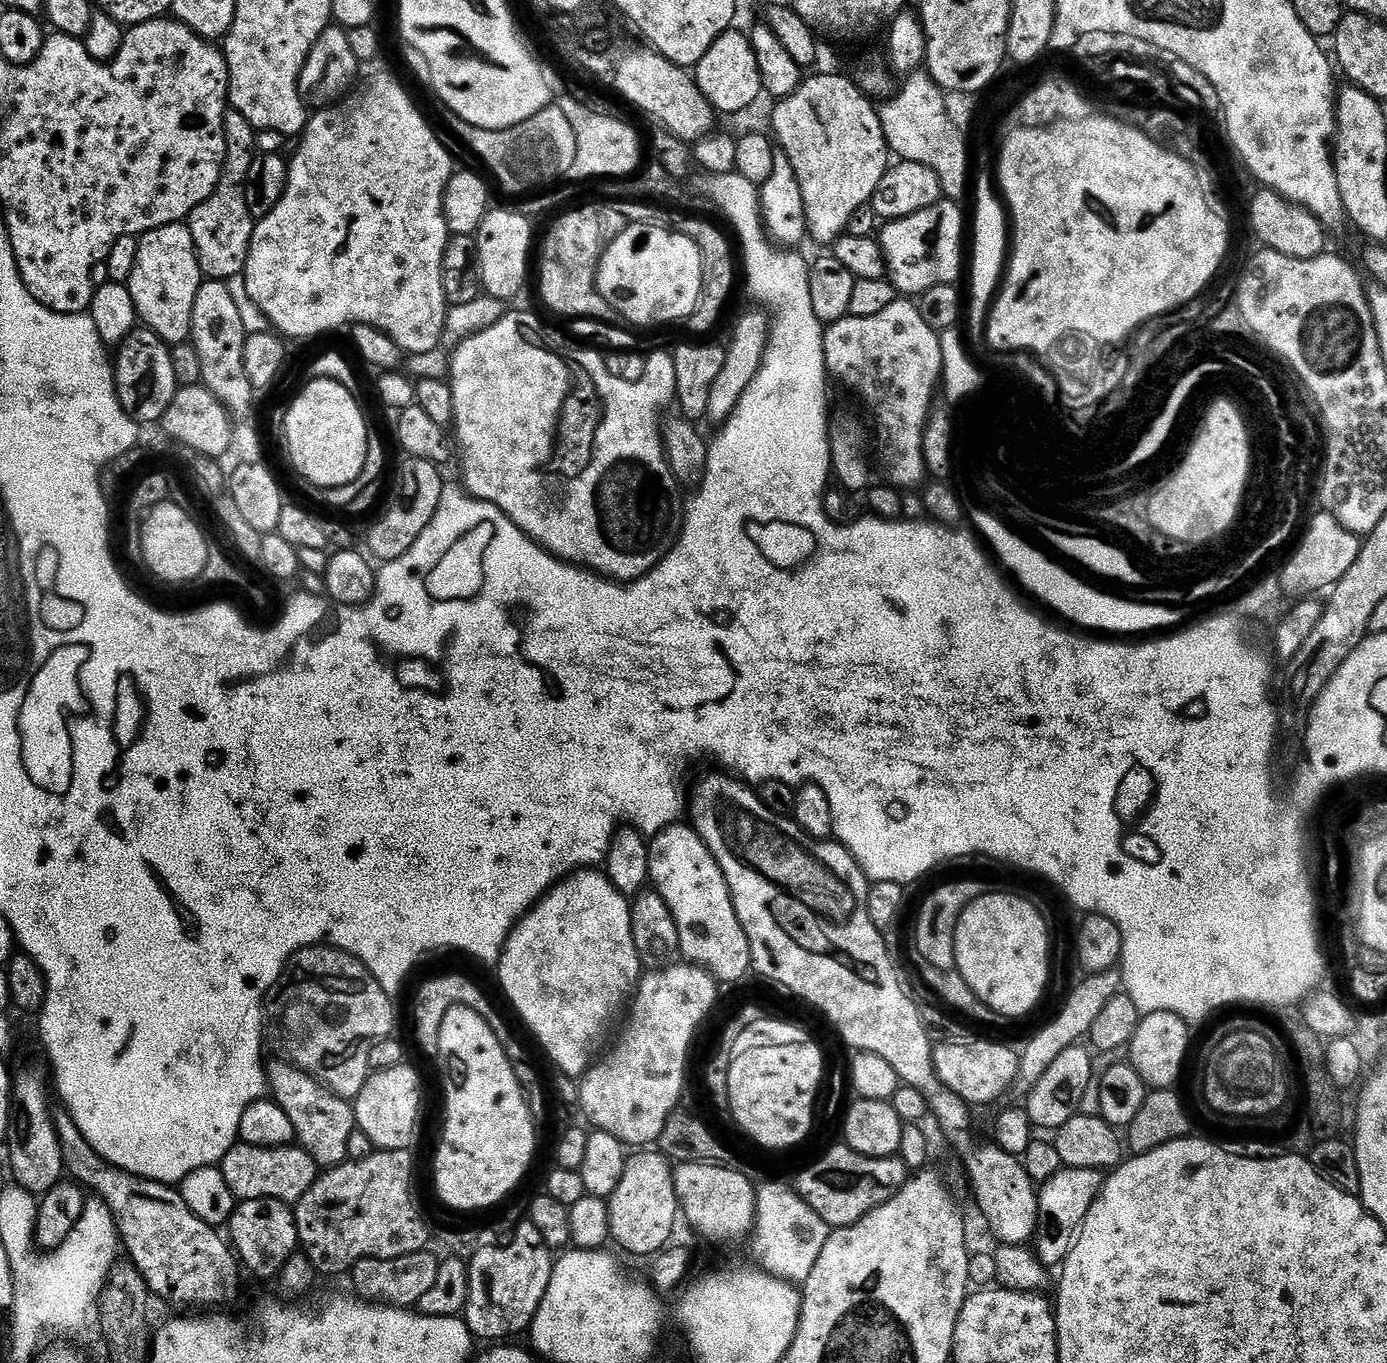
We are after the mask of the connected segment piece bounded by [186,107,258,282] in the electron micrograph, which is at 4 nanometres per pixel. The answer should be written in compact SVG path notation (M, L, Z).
M229 107L224 114L224 167L220 170L220 181L216 189L206 197L193 212L186 217L190 234L194 238L196 257L200 263L201 277L209 280L228 281L232 275L244 271L244 262L248 257L248 246L252 241L254 218L246 206L244 187L246 174L250 174L250 166L254 159L257 129L252 127L238 110Z

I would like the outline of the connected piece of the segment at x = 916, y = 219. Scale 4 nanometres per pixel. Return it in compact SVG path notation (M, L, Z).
M941 198L935 204L926 205L924 208L904 216L900 220L890 220L883 225L884 229L878 232L878 239L880 241L880 249L884 252L884 262L886 265L887 279L891 280L892 285L896 287L897 293L903 294L908 298L919 298L926 290L930 290L939 284L956 284L960 276L960 259L964 256L964 216L960 213L961 205L955 200Z

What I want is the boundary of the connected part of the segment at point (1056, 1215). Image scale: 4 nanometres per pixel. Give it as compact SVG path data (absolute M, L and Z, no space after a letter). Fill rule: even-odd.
M1069 1168L1059 1169L1044 1186L1041 1185L1038 1195L1039 1222L1034 1237L1034 1251L1045 1267L1054 1268L1061 1265L1071 1248L1073 1236L1083 1223L1083 1218L1090 1205L1096 1199L1102 1184L1095 1176L1092 1168Z

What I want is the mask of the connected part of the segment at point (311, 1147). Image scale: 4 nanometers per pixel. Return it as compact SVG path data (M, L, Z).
M280 1058L277 1064L267 1065L266 1084L267 1087L268 1084L272 1087L271 1095L286 1114L286 1118L290 1118L299 1147L309 1152L317 1165L325 1169L335 1168L349 1159L348 1136L343 1132L344 1115L347 1112L349 1115L350 1112L347 1099L336 1096L310 1073L284 1058Z

